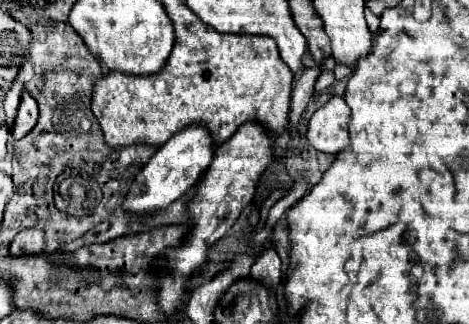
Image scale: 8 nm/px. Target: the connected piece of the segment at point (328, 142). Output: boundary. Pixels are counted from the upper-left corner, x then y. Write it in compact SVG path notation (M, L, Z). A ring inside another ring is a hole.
M332 97L308 123L308 141L316 151L340 153L350 145L350 107L342 97Z

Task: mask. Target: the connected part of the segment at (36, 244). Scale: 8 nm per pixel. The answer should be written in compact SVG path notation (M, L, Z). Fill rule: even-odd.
M24 229L20 231L14 241L10 243L10 255L34 255L42 253L44 249L44 237L42 229Z

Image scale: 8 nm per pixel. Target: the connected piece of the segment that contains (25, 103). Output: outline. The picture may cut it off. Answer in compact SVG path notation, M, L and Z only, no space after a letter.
M24 91L22 99L20 99L18 115L16 115L14 125L12 125L12 137L22 139L26 133L32 131L36 121L38 121L38 105L36 105L34 97L30 97L30 93Z

